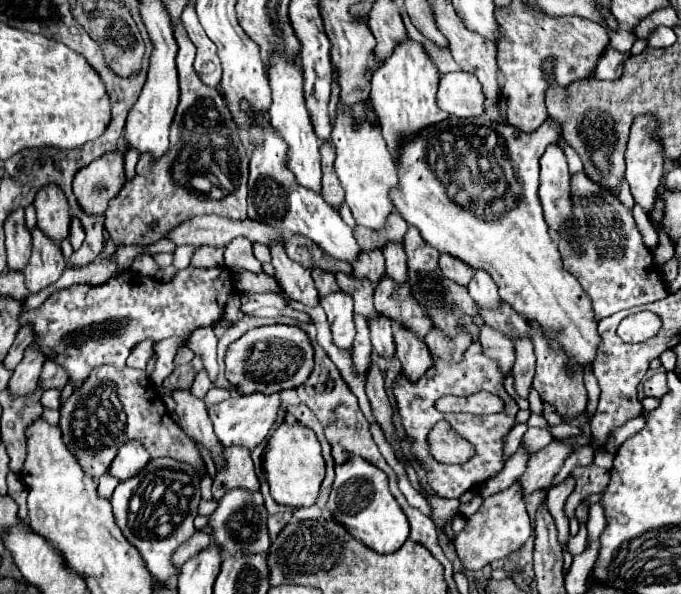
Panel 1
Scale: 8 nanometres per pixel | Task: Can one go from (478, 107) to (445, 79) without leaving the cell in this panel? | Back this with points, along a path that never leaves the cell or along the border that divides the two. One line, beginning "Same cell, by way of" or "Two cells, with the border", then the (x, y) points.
Same cell, by way of (461, 96)

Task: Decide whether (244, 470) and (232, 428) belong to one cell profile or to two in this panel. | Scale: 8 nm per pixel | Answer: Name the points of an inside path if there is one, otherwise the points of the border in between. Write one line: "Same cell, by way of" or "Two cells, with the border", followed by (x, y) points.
Two cells, with the border (223, 447), (242, 447), (247, 448), (249, 451), (251, 451)

